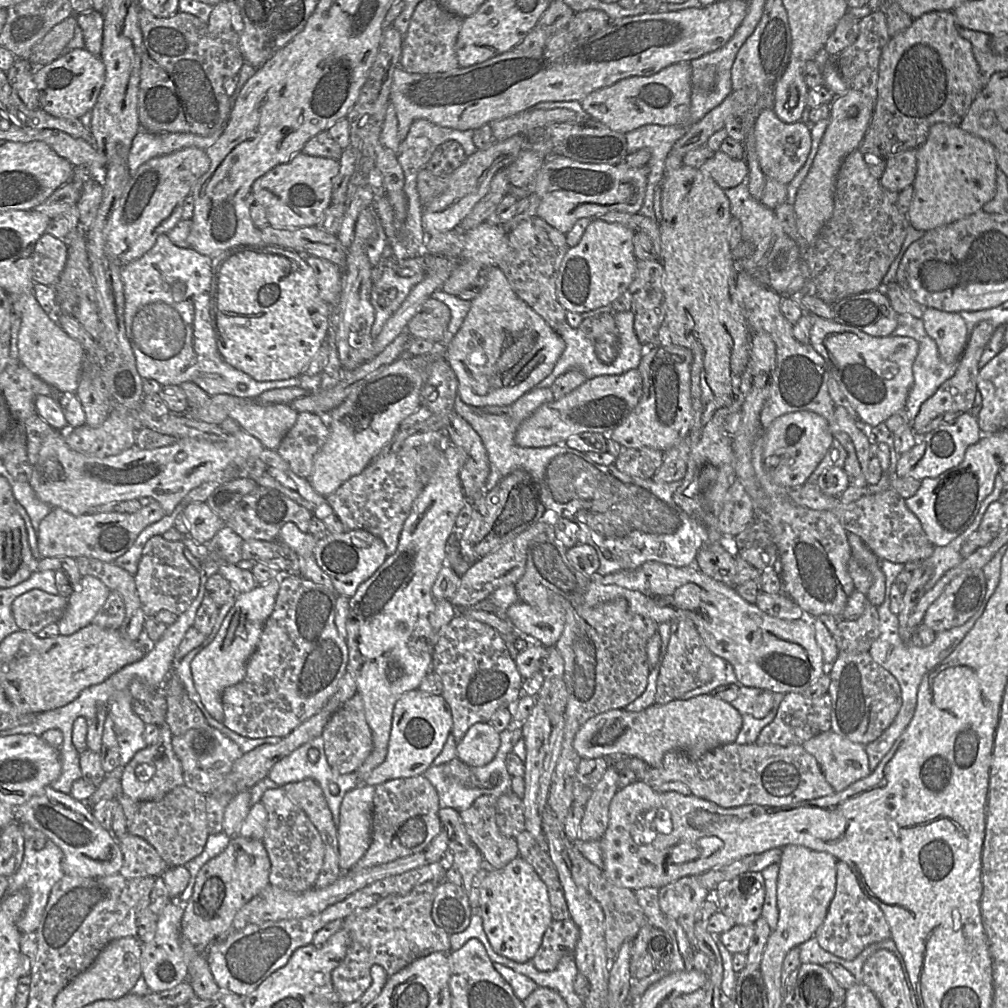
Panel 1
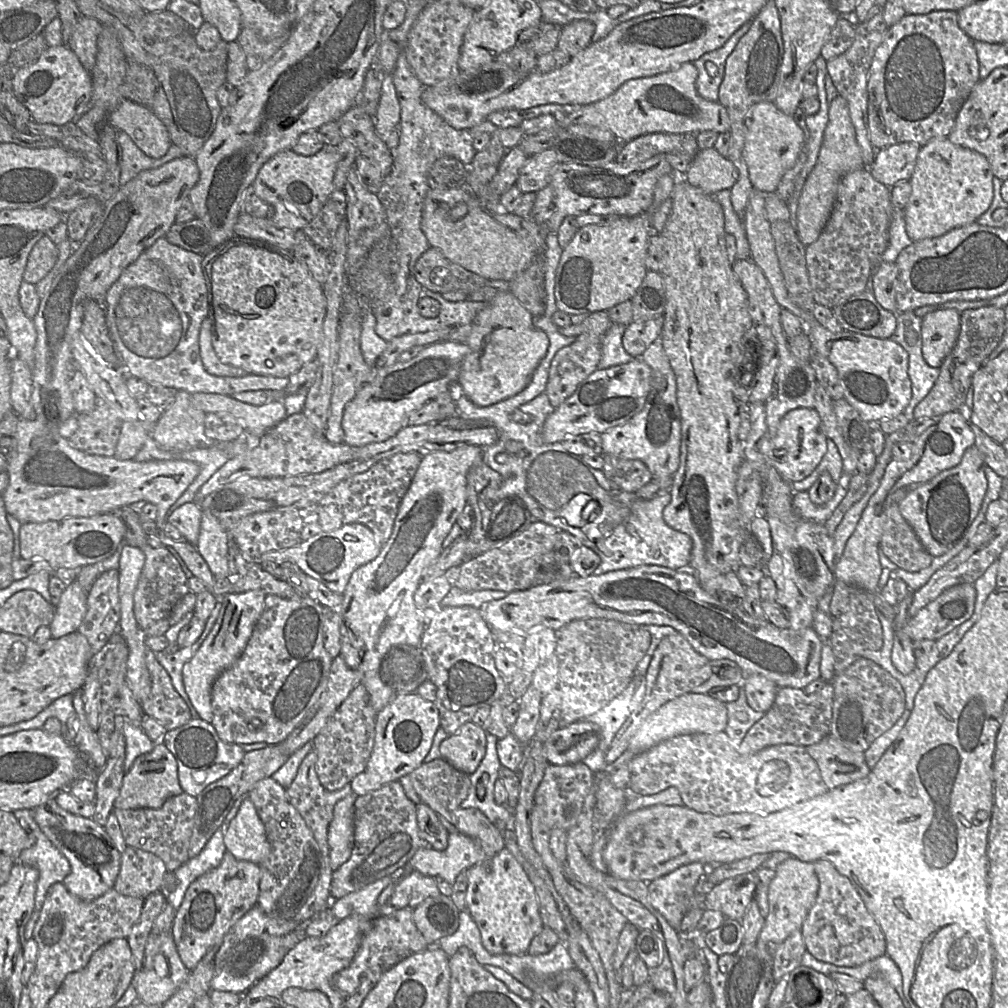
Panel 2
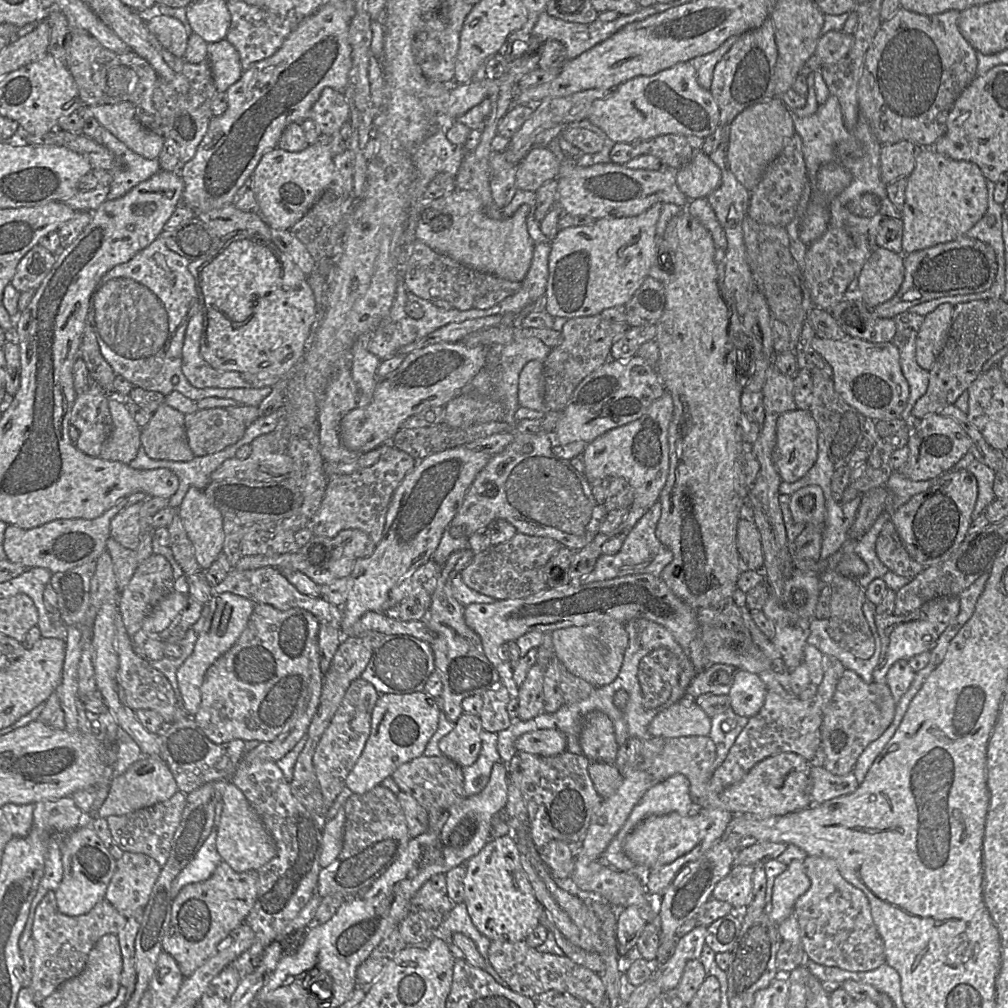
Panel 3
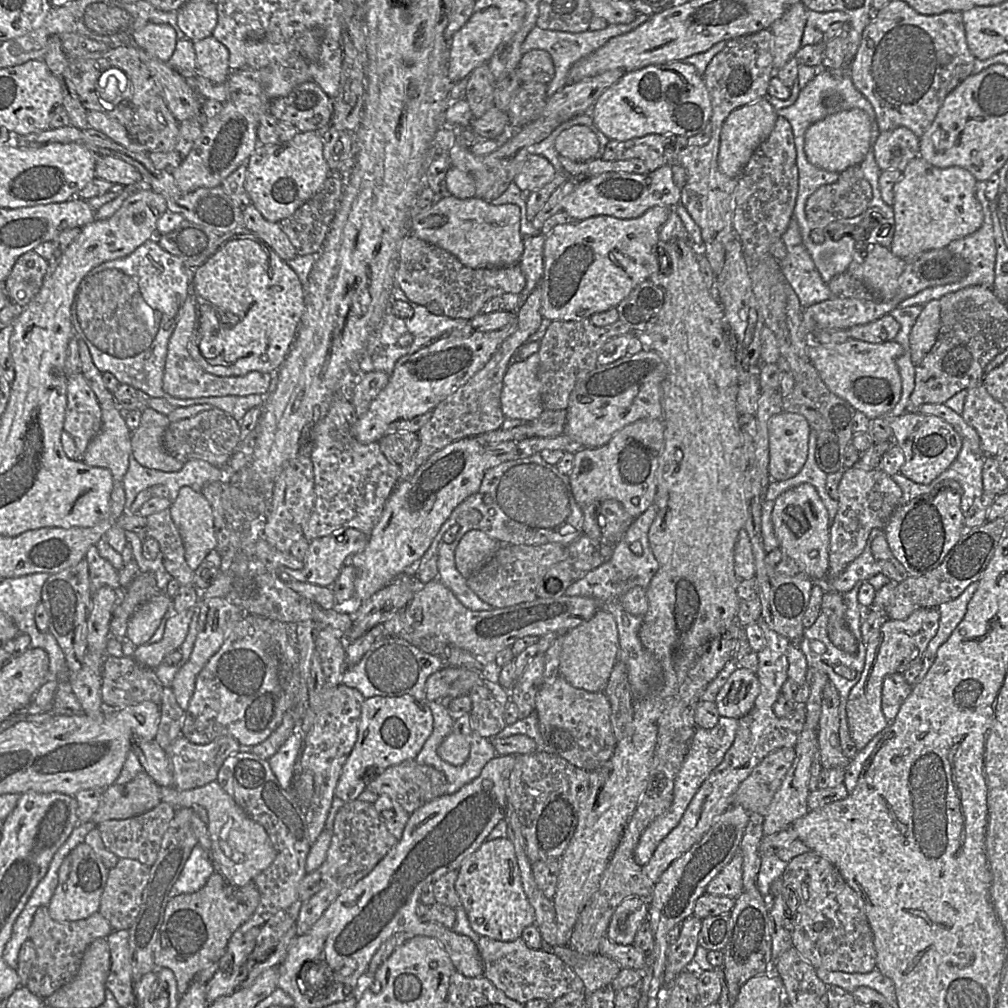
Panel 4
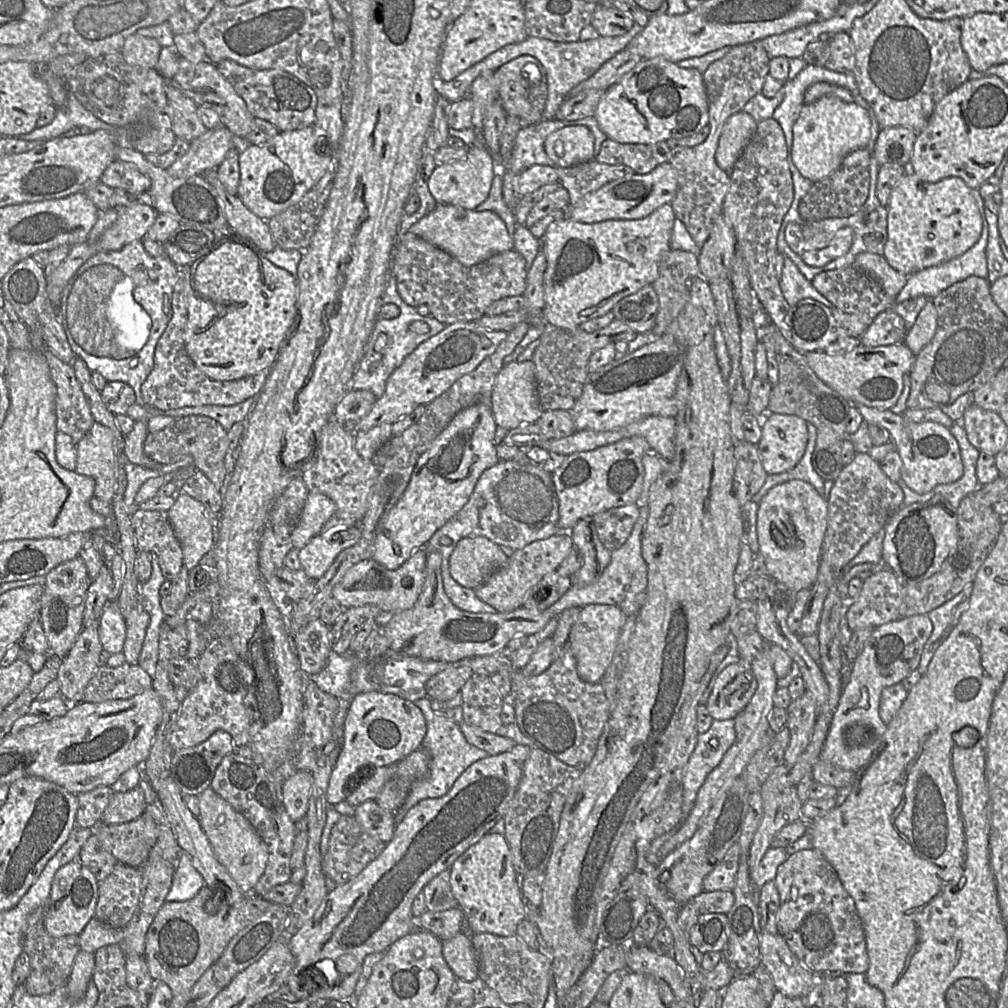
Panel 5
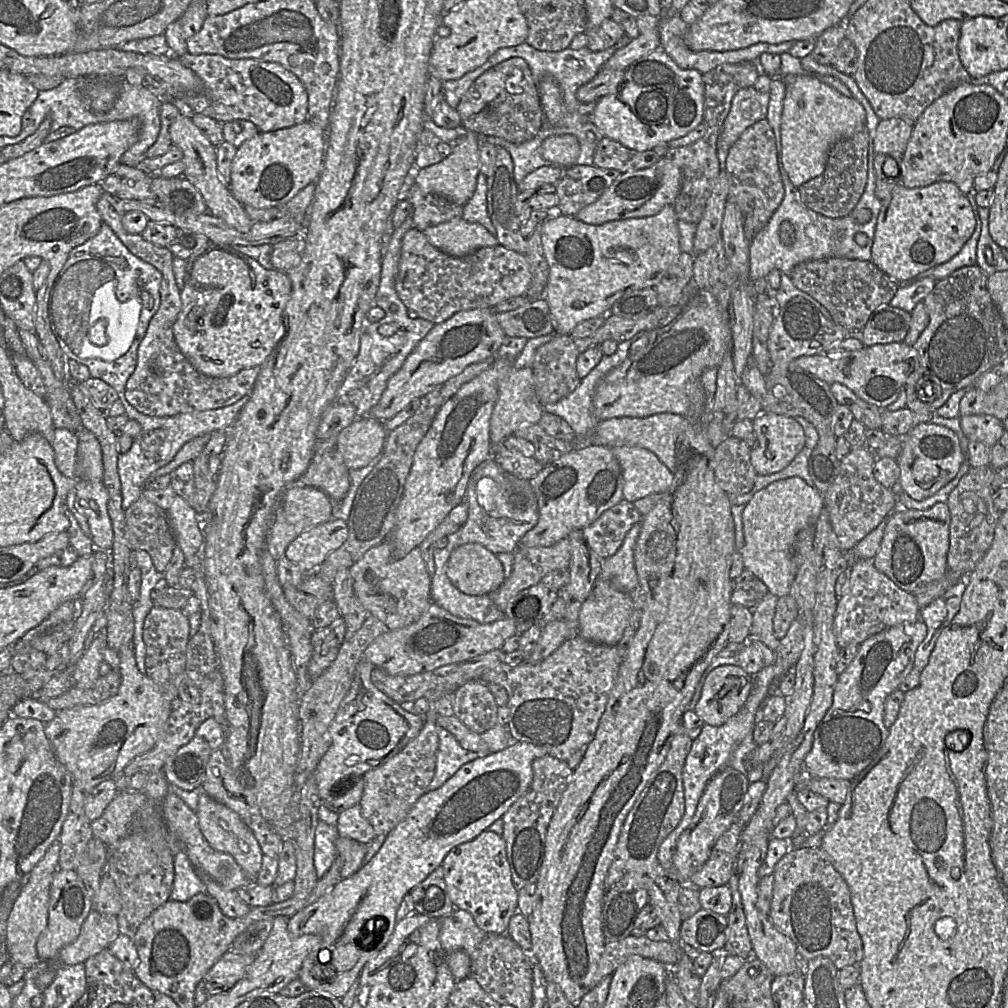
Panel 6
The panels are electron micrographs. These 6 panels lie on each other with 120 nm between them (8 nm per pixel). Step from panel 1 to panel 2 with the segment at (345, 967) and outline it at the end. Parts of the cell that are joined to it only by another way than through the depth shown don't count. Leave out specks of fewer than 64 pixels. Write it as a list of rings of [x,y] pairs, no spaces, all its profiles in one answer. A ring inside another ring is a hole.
[[[406,907],[385,912],[372,920],[351,964],[333,976],[333,986],[348,998],[357,992],[363,979],[367,978],[376,985],[398,963],[415,953],[427,950],[430,945],[416,927],[413,912],[414,908]]]

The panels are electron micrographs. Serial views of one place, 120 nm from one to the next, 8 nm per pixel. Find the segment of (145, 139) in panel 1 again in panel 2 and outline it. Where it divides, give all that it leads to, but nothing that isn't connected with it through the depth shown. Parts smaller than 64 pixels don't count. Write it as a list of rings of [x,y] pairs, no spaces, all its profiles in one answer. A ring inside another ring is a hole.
[[[118,131],[117,143],[121,147],[120,185],[123,186],[136,177],[140,172],[155,169],[182,156],[181,149],[172,144],[168,152],[161,158],[155,159],[143,153],[132,139],[124,132]]]

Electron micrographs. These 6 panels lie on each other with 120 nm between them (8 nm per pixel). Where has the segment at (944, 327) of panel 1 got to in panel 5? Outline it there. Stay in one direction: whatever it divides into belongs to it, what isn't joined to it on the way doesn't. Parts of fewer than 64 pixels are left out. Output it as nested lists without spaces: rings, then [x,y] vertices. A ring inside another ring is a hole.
[[[930,299],[919,312],[914,325],[907,331],[904,343],[917,355],[932,340],[936,329],[937,311]]]

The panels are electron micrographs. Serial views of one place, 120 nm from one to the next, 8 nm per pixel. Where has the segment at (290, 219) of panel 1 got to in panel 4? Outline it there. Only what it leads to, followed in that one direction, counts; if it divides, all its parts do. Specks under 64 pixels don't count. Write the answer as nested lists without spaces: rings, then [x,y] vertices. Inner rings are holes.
[[[299,132],[291,140],[259,144],[248,158],[245,190],[251,203],[270,222],[279,223],[311,199],[323,185],[331,169],[323,156],[320,132]]]

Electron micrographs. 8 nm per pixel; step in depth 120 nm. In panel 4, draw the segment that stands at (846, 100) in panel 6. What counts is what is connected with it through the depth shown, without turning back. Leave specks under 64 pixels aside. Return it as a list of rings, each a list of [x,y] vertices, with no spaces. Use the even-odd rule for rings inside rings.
[[[854,108],[837,111],[806,130],[804,151],[807,160],[814,166],[829,172],[841,173],[851,166],[860,165],[869,150],[870,137],[871,122],[863,110]]]

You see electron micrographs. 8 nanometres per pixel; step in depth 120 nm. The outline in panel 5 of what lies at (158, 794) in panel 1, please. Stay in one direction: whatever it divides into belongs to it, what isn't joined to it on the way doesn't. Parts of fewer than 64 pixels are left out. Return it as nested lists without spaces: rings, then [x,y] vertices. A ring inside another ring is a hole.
[[[138,786],[127,792],[113,792],[100,823],[114,825],[135,820],[145,812],[146,806],[145,794]]]

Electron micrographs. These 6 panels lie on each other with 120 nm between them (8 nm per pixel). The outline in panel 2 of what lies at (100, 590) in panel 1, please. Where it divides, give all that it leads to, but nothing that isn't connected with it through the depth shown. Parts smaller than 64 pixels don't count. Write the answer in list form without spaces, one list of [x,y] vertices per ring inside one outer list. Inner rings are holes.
[[[73,581],[62,593],[49,625],[52,638],[60,638],[78,630],[87,611],[88,591]]]

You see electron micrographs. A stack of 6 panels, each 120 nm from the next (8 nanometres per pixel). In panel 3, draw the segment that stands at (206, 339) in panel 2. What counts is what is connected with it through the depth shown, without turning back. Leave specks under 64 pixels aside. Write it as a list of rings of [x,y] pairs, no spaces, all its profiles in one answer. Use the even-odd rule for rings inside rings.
[[[196,312],[190,319],[182,348],[182,372],[196,388],[262,388],[276,385],[281,378],[269,373],[221,371],[213,368],[200,353],[203,315]]]

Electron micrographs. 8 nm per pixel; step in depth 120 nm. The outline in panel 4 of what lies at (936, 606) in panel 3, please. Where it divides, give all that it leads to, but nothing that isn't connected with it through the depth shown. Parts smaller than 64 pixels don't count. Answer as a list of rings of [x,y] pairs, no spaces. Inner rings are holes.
[[[920,608],[904,620],[888,619],[867,643],[864,668],[845,703],[848,732],[856,751],[864,748],[875,735],[889,726],[881,710],[883,680],[889,674],[903,673],[922,661],[929,642],[937,633],[939,618],[937,608]]]

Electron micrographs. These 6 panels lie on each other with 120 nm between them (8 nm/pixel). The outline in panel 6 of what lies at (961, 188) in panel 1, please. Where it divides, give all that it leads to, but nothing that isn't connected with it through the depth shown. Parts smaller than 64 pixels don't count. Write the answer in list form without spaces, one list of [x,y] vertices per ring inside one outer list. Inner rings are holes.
[[[940,181],[926,187],[909,189],[896,186],[888,198],[882,200],[871,247],[871,261],[897,283],[911,282],[916,276],[952,259],[975,231],[976,220],[967,196],[953,182]]]

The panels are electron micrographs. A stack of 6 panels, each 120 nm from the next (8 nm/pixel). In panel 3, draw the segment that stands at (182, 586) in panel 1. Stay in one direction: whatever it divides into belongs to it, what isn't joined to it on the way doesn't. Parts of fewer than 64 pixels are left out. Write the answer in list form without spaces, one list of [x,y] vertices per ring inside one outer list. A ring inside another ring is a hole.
[[[152,554],[138,565],[128,585],[120,593],[118,611],[130,637],[141,630],[145,617],[169,593],[174,591],[175,578],[169,561],[160,554]]]

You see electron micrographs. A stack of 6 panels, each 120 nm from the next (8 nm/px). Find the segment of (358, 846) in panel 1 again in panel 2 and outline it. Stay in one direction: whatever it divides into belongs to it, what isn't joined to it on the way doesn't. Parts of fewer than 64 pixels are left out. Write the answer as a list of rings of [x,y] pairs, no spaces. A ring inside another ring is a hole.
[[[351,793],[338,800],[334,806],[333,818],[328,828],[330,862],[333,871],[343,865],[351,856],[354,845],[354,803],[357,798]]]

